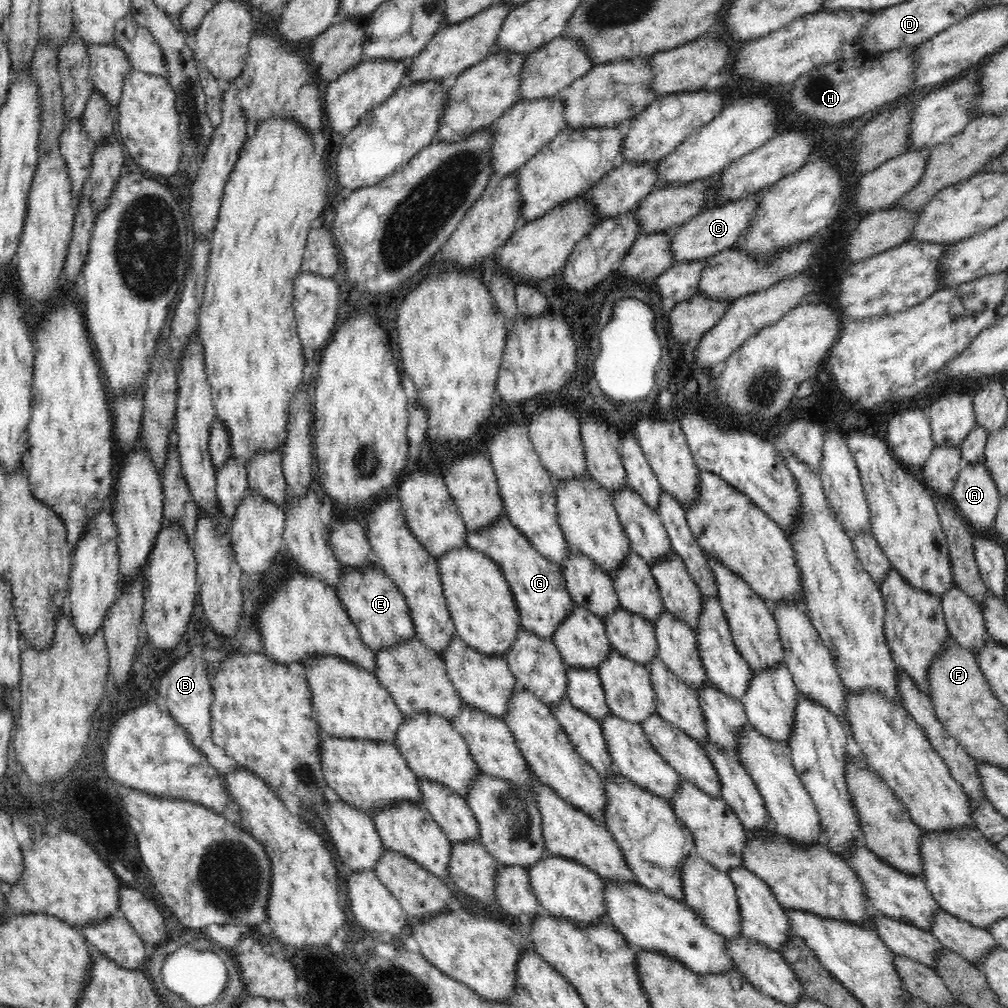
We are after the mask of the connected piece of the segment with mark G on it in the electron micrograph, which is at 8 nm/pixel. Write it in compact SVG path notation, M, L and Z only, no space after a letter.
M502 512L496 522L481 527L478 532L468 530L468 546L488 555L502 569L510 584L514 602L518 605L521 626L540 638L552 640L558 626L570 616L575 602L561 576L561 566L542 556L518 530L510 517Z

